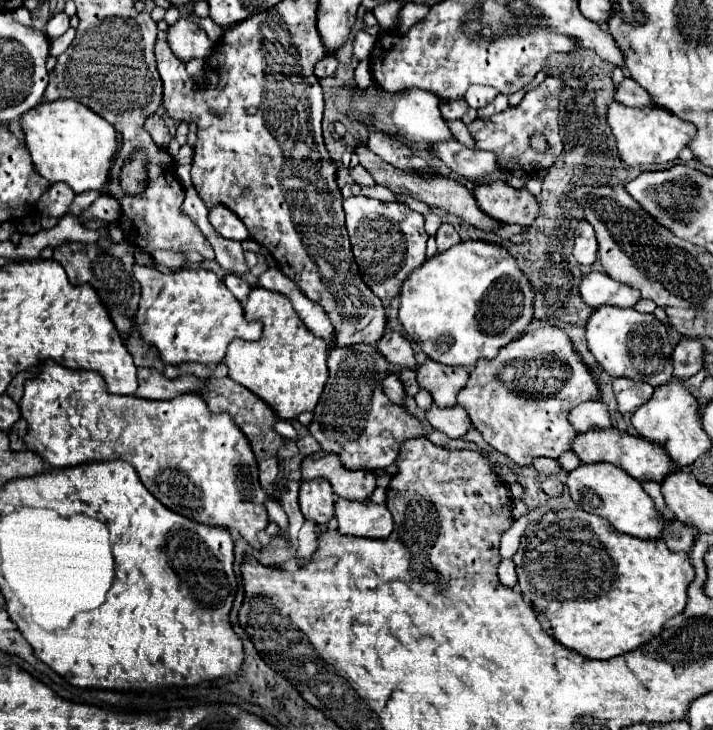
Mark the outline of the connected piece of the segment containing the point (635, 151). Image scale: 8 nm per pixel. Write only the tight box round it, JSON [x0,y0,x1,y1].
[606,101,696,167]

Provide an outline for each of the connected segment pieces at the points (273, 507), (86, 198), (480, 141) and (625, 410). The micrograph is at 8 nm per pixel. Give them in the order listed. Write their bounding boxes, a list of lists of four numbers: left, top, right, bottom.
[[266,499,288,537],[68,191,100,215],[468,77,564,171],[614,377,654,415]]

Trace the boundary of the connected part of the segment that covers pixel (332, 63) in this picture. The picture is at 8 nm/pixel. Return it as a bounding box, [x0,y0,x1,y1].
[314,55,338,77]

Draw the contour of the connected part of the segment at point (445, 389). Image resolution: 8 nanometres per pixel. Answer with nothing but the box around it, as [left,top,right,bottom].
[416,359,468,407]

